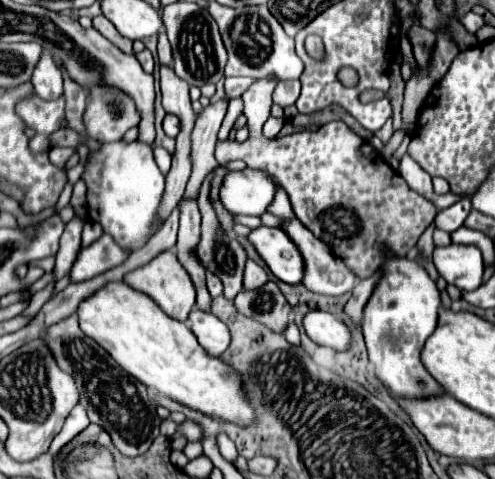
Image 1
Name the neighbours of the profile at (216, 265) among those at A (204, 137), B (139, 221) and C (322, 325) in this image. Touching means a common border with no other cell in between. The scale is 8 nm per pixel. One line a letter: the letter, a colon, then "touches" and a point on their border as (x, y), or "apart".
A: touches (202, 184)
B: apart
C: apart

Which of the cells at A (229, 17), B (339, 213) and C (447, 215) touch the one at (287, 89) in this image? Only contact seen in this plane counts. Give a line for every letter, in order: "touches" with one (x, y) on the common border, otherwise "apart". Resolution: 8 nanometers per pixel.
A: touches (288, 79)
B: touches (273, 91)
C: apart

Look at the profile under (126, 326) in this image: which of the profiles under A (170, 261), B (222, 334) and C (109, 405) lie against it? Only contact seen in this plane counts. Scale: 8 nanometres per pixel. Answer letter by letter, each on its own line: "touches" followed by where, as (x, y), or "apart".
A: touches (154, 301)
B: touches (198, 342)
C: touches (109, 354)

